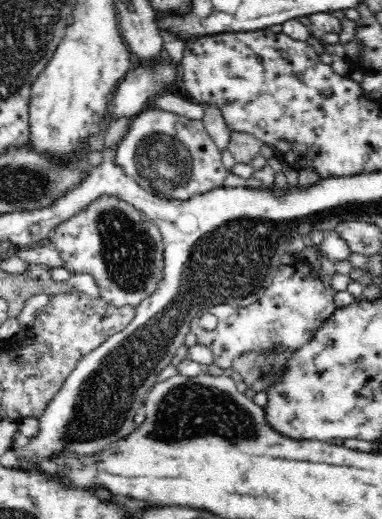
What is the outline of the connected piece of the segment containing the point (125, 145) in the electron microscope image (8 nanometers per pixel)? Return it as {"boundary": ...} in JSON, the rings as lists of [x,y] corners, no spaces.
{"boundary":[[[151,106],[133,118],[127,133],[116,145],[116,165],[144,190],[165,199],[185,201],[222,187],[229,174],[224,167],[221,150],[201,120]]]}

